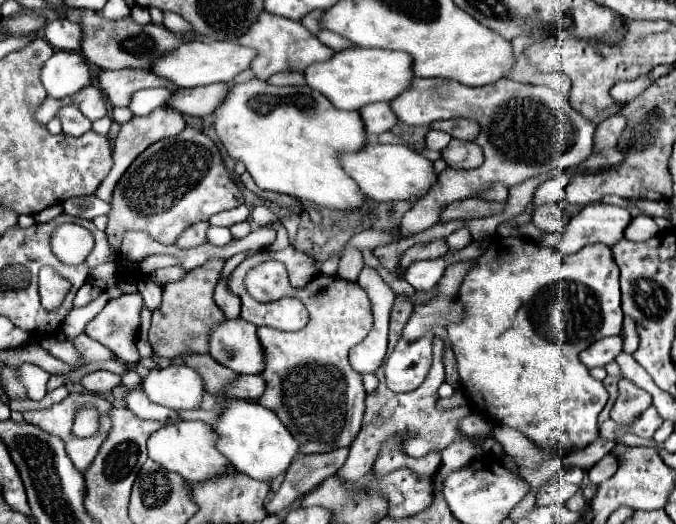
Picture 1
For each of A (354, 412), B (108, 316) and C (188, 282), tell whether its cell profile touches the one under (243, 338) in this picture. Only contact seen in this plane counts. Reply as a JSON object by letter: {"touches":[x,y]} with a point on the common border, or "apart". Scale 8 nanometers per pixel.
{"A":{"touches":[262,349]},"B":"apart","C":{"touches":[209,333]}}

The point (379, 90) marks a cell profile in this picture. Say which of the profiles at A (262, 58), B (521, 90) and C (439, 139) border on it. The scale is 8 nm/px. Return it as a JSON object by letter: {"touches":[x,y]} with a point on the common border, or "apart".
{"A":{"touches":[317,61]},"B":{"touches":[402,91]},"C":"apart"}

